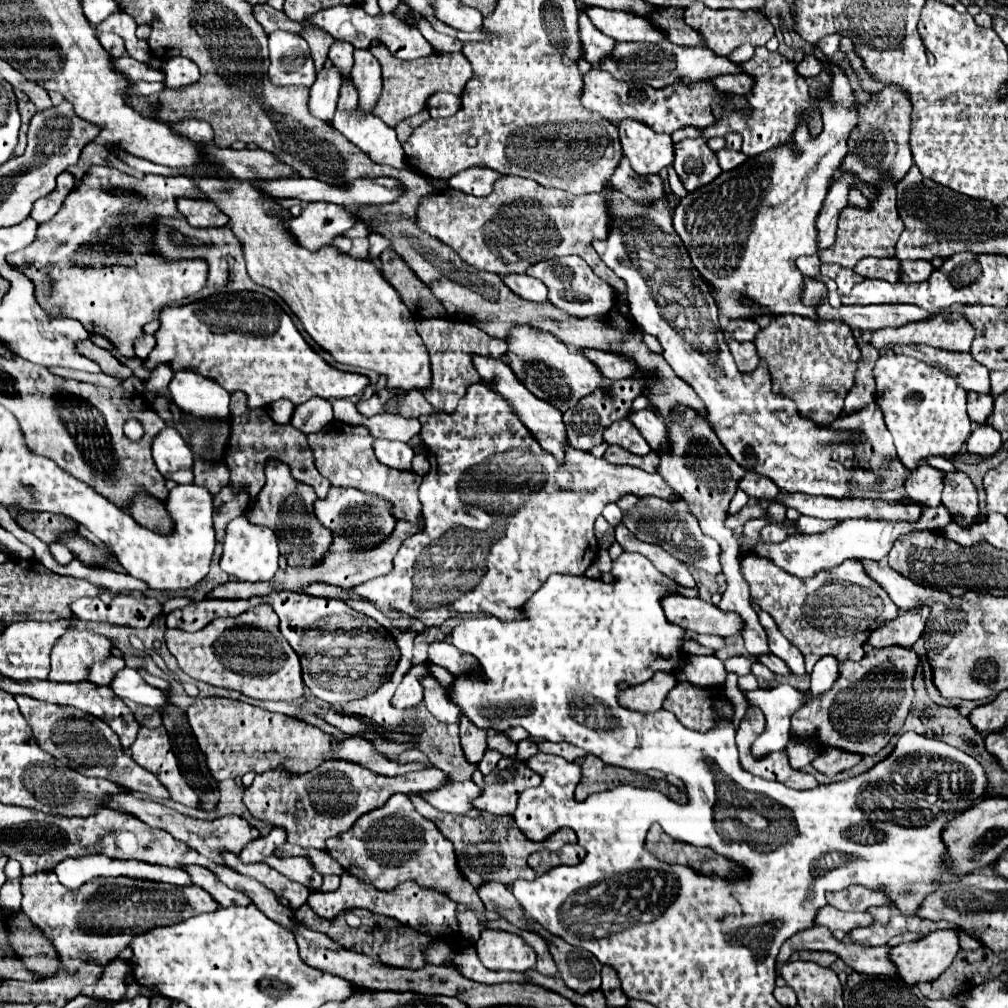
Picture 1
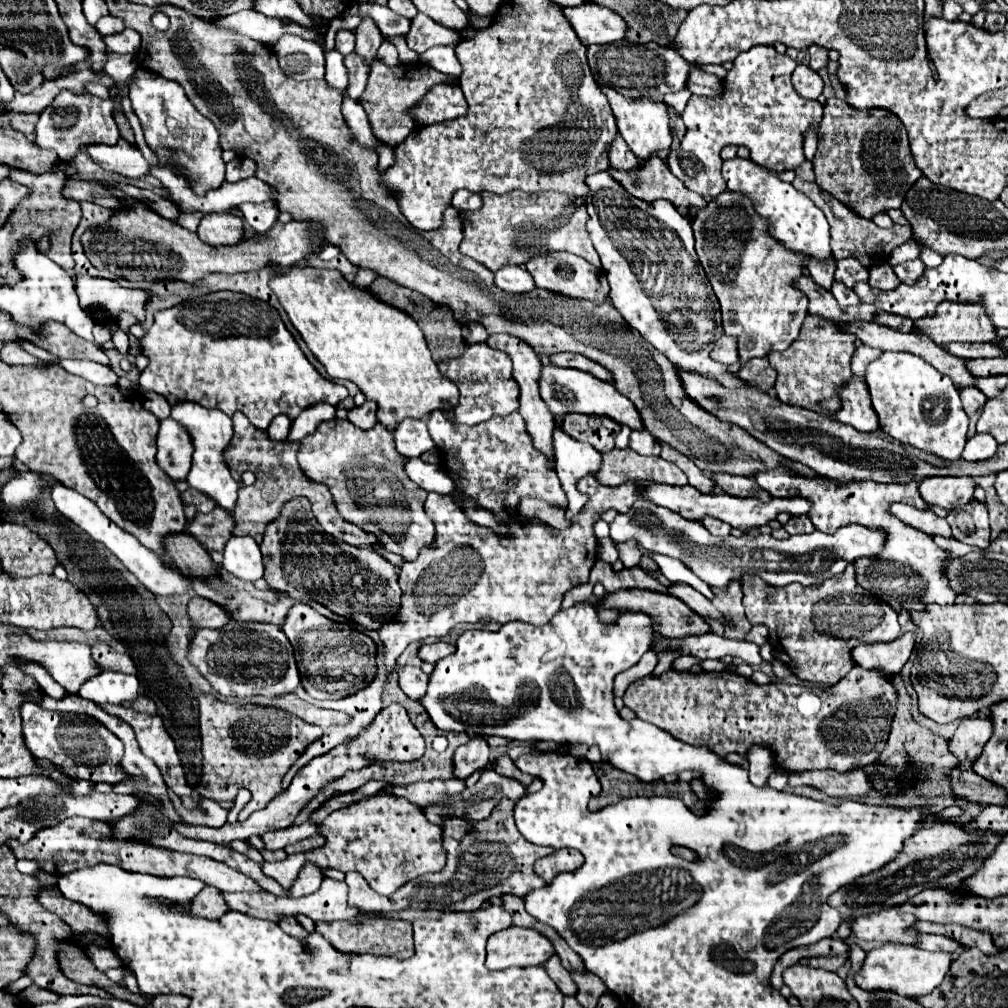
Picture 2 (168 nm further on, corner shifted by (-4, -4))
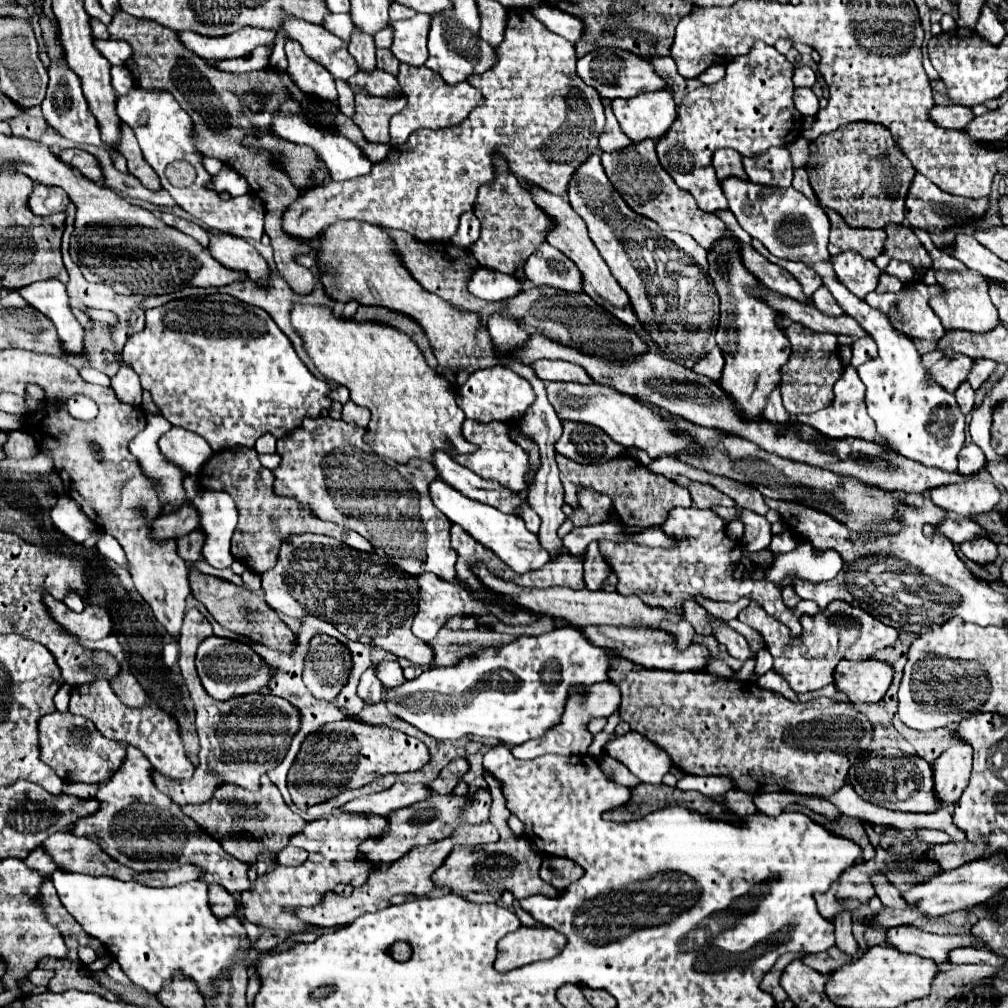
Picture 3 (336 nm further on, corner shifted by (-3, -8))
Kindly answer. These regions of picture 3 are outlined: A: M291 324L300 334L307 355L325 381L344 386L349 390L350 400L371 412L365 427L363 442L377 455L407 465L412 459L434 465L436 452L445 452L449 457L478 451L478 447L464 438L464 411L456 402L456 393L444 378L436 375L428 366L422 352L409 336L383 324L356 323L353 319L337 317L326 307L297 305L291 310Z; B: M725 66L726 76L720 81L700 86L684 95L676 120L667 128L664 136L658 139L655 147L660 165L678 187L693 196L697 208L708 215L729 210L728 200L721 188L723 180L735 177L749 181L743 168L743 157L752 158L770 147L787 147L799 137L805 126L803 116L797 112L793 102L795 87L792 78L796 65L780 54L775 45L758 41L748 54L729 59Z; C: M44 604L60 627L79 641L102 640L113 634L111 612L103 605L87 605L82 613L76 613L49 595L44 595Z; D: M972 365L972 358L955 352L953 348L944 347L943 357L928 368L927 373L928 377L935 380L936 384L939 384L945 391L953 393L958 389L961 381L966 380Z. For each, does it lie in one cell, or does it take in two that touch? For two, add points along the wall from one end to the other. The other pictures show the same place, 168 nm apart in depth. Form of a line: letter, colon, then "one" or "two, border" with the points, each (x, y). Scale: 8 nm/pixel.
A: one
B: two, border (743, 156), (731, 147), (719, 147), (712, 153), (711, 165), (716, 179), (720, 183)
C: one
D: one

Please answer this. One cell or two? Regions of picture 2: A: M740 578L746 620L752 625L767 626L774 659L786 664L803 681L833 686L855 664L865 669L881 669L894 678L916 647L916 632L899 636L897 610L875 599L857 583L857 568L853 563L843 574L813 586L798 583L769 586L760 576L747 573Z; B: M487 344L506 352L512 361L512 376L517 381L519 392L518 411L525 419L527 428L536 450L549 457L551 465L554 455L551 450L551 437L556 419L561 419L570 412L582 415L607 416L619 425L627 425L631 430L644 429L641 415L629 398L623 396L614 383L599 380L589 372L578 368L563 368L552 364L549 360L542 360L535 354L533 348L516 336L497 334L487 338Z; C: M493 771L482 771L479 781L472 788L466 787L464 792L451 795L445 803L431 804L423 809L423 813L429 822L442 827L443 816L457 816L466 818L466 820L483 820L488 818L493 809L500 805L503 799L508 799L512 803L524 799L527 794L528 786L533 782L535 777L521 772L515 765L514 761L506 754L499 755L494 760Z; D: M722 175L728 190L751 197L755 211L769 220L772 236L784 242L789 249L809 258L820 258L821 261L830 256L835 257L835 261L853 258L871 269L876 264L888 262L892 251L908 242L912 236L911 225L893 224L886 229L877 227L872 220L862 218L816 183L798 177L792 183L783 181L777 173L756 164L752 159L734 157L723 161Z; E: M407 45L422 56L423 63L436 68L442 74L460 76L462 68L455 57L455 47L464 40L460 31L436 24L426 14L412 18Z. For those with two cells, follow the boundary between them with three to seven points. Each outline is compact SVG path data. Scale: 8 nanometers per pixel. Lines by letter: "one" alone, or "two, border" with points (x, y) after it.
A: two, border (899, 636), (889, 641), (859, 642), (851, 651), (851, 657), (855, 663)
B: two, border (544, 361), (540, 365), (537, 391), (540, 399), (555, 419)
C: two, border (493, 771), (514, 777), (527, 786)
D: two, border (792, 183), (796, 189), (804, 193), (824, 213), (829, 226), (829, 246), (832, 255)
E: two, border (455, 46), (447, 44), (429, 47), (422, 56)

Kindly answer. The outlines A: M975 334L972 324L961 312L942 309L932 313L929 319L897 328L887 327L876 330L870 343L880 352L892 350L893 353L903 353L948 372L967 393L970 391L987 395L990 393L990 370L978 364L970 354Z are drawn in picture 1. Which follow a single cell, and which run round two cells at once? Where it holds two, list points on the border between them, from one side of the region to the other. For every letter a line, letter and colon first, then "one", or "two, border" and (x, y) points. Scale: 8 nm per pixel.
A: two, border (891, 349), (895, 343), (913, 342), (925, 343), (951, 351), (969, 353)

